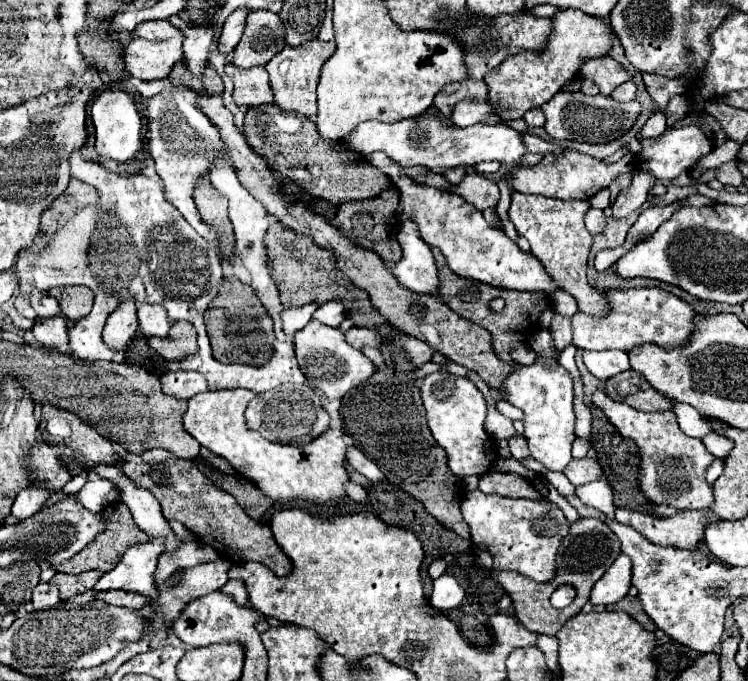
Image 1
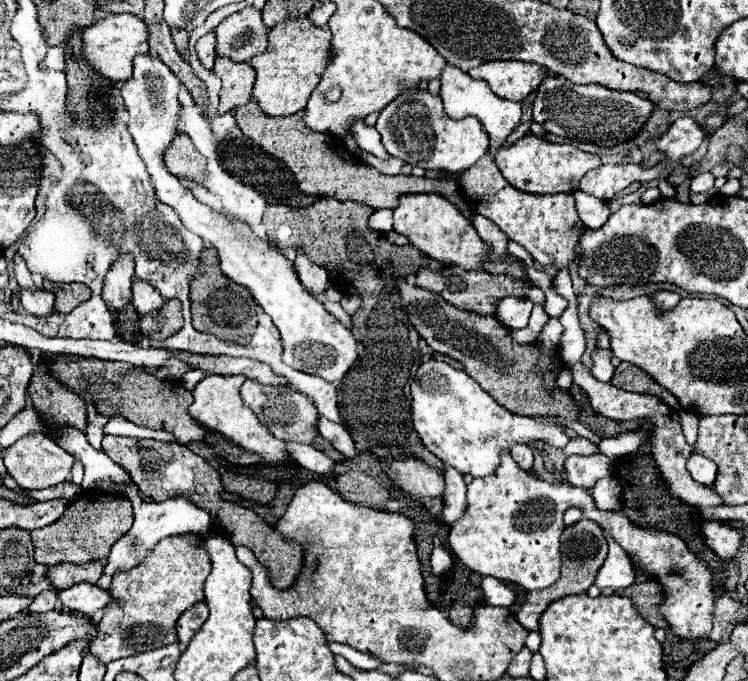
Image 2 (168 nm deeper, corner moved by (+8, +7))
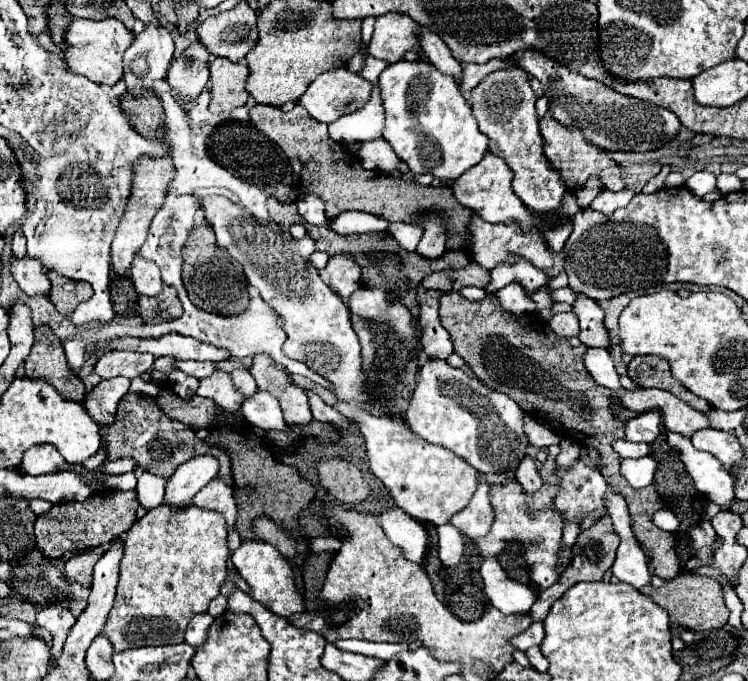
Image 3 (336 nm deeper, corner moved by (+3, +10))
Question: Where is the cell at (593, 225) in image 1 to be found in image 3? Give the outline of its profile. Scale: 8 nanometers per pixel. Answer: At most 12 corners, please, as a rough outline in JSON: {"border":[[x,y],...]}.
{"border":[[631,189],[601,191],[591,209],[609,215],[631,203]]}

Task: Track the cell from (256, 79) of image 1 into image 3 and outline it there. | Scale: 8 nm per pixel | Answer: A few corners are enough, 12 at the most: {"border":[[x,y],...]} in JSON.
{"border":[[209,57],[209,111],[247,103],[243,63]]}

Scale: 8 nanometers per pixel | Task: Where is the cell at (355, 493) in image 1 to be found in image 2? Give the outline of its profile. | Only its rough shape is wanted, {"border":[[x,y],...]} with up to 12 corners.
{"border":[[288,442],[288,454],[316,474],[332,474],[336,462],[314,446]]}

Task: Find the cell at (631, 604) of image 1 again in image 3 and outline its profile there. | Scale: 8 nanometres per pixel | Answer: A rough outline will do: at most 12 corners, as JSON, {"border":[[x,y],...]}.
{"border":[[679,575],[641,589],[671,623],[709,631],[729,609],[713,577]]}

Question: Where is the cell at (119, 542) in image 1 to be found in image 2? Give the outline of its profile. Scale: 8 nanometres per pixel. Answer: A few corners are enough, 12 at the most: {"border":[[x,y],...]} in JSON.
{"border":[[84,490],[32,530],[38,564],[104,560],[132,526],[126,496]]}

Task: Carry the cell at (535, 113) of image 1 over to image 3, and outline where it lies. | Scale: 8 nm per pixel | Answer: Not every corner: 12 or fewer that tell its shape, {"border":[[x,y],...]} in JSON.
{"border":[[547,111],[539,121],[547,161],[569,191],[593,175],[625,187],[623,169],[579,129]]}

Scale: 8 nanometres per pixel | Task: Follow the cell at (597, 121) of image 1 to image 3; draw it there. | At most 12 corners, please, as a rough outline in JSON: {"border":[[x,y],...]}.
{"border":[[515,53],[561,125],[607,151],[653,151],[679,135],[663,107],[541,57]]}

